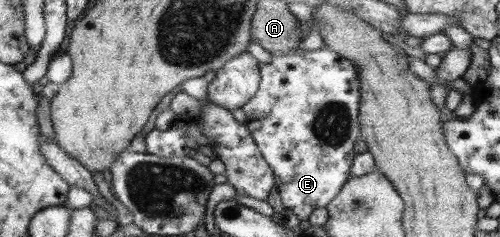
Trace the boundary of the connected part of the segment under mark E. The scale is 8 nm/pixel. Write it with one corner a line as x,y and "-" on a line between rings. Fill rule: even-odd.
326,46
313,51
301,51
296,53
280,53
271,54
271,62
267,64
260,63
260,82
256,89
255,95
240,108
245,112
244,126
249,130
251,137
254,139
255,145
261,150
262,156
273,170
276,188
278,189
281,201
285,209
291,210
299,220
307,220
311,213
320,208
327,208
330,203
341,193
342,187
353,176
351,172
354,158
357,156
355,149
356,142
361,138
361,87
359,87
360,79
358,78
358,69
351,63
350,59
331,51

